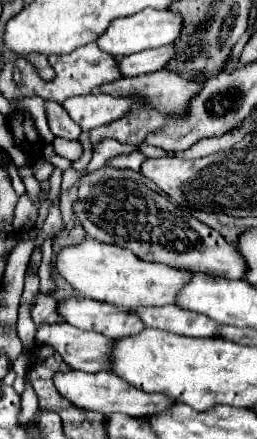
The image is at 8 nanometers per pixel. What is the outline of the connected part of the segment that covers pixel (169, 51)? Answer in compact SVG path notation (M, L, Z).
M161 46L155 50L143 50L143 52L119 58L119 68L121 68L123 76L151 74L151 72L165 68L175 54L177 54L175 46Z

